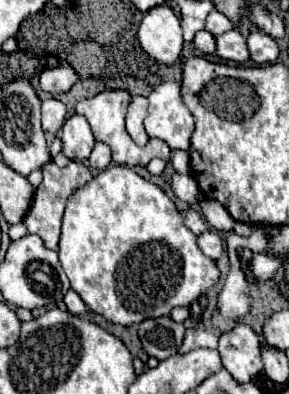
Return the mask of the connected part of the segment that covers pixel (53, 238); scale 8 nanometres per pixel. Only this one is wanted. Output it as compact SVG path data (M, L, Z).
M71 160L67 166L59 168L55 162L49 162L43 166L43 182L37 186L35 190L35 196L33 196L33 204L25 216L25 224L29 228L31 234L37 234L41 236L41 240L45 242L47 248L55 250L57 244L59 244L59 230L61 230L61 218L63 218L63 208L65 208L65 202L67 198L83 188L87 182L93 180L93 174L87 166L83 166L81 162L75 162Z

